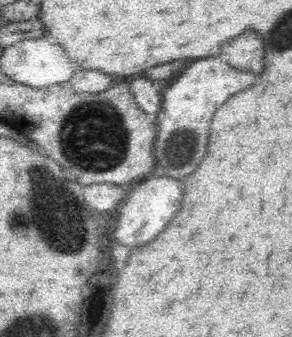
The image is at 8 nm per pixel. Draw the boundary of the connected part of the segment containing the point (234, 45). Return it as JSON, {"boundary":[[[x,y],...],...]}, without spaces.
{"boundary":[[[245,31],[237,39],[225,43],[221,49],[221,59],[227,61],[231,67],[239,71],[253,71],[259,73],[263,71],[263,47],[261,37],[255,31]]]}

